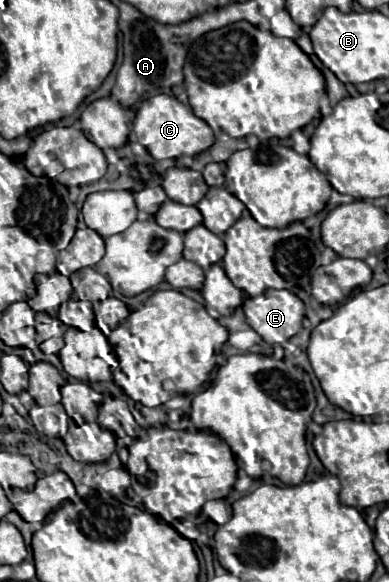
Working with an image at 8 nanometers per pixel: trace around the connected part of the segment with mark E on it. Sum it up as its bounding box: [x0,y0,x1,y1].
[244,289,304,344]

